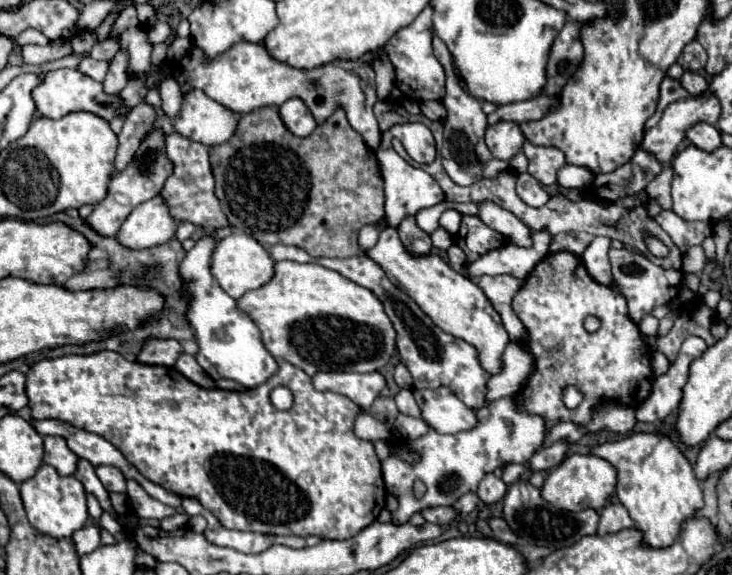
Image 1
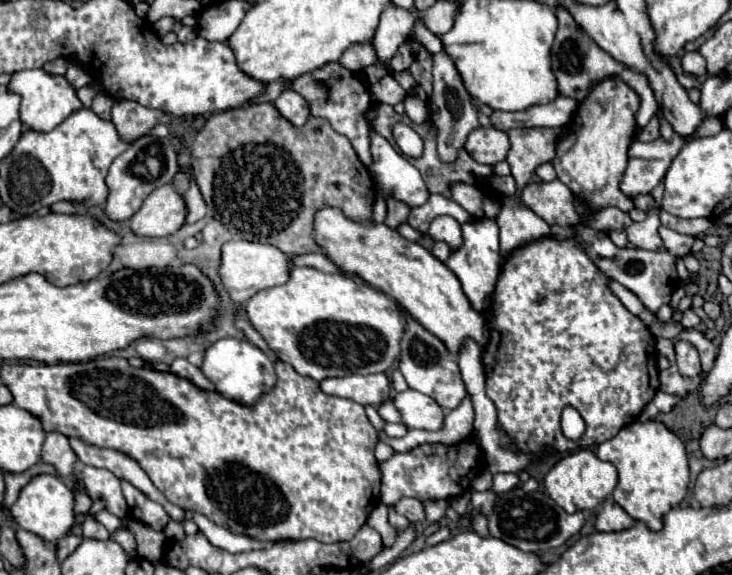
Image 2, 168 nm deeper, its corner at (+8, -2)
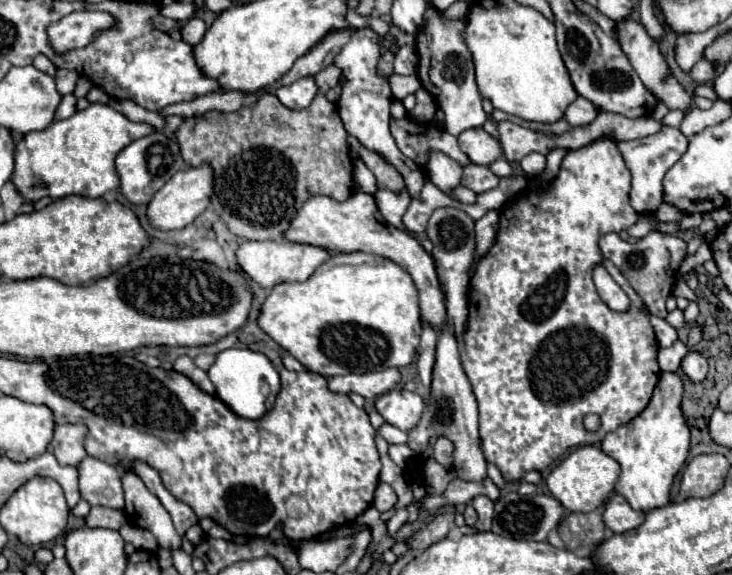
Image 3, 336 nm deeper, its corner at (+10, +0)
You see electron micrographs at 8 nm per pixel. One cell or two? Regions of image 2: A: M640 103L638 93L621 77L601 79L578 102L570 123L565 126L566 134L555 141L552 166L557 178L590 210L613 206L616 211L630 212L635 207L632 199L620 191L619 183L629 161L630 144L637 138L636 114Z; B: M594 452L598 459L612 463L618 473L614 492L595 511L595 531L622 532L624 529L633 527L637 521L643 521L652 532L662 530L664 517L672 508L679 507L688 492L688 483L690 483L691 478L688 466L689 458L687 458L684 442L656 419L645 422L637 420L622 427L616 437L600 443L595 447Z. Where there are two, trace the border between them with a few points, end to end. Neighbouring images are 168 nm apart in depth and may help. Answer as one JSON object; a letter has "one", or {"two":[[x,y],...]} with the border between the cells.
{"A":"one","B":{"two":[[611,495],[613,500],[636,521]]}}

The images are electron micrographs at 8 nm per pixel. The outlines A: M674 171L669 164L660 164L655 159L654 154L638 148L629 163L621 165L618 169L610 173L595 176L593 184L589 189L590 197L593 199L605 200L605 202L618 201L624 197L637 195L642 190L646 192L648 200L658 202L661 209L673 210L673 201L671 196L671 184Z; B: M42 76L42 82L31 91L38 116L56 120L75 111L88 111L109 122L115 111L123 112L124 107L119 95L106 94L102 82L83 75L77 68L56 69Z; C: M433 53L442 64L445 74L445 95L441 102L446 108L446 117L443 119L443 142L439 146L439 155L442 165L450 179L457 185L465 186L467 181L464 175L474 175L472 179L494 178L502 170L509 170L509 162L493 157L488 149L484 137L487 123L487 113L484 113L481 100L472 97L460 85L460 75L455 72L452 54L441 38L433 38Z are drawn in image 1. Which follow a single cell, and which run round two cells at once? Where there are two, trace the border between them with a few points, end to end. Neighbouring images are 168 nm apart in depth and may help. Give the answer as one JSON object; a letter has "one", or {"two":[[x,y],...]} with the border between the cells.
{"A":{"two":[[663,164],[661,171],[645,185],[644,189]]},"B":"one","C":"one"}

